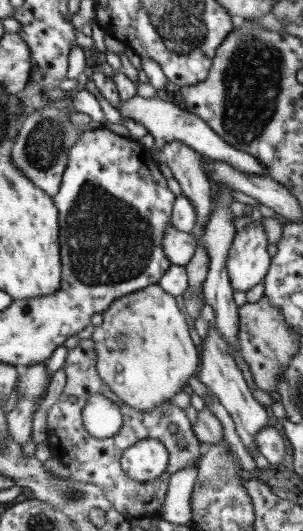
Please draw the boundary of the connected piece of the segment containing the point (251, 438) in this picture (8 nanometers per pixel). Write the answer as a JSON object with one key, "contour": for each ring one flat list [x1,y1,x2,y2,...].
{"contour":[[213,326,213,328,209,330,209,338,205,340,198,380,219,398,220,403,232,417,236,427,236,433,244,443,246,450,250,455,255,456,255,452,260,453,259,443,257,443,257,434,269,424,269,412,265,409,266,406,257,402,257,398,255,398,253,392,249,390,243,372,241,372,239,366,235,364,233,356,227,352,228,344,221,334,219,334,219,330,217,332,216,328,217,326]]}

